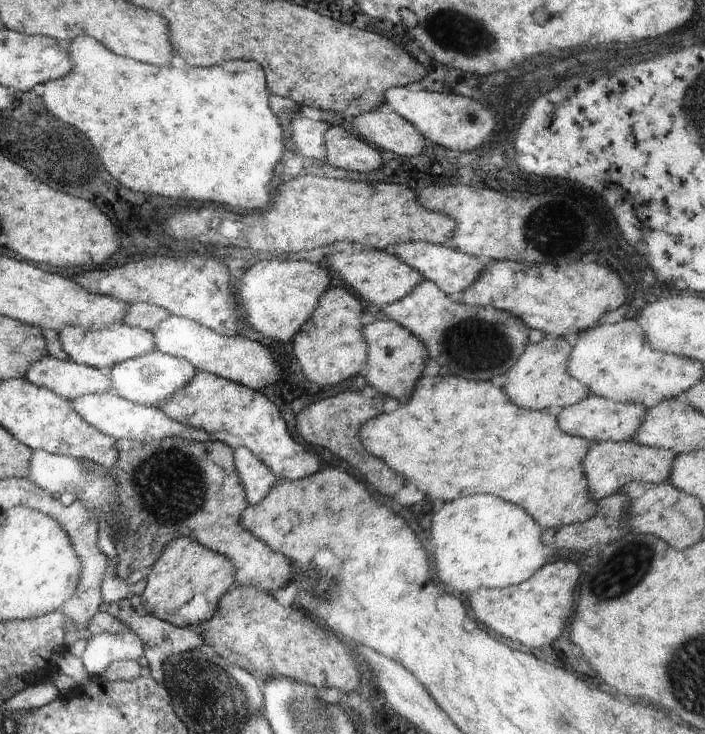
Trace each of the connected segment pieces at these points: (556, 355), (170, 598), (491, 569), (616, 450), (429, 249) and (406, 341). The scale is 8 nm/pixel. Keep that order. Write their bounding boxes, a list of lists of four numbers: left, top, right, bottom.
[[506,338,588,410],[141,538,235,628],[430,496,546,594],[582,441,676,501],[393,242,485,298],[362,319,430,398]]

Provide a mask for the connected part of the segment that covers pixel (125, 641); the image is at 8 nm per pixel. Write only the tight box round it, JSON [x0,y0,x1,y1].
[81,631,145,677]

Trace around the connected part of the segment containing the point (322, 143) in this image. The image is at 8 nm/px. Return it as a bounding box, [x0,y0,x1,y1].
[292,118,330,160]

